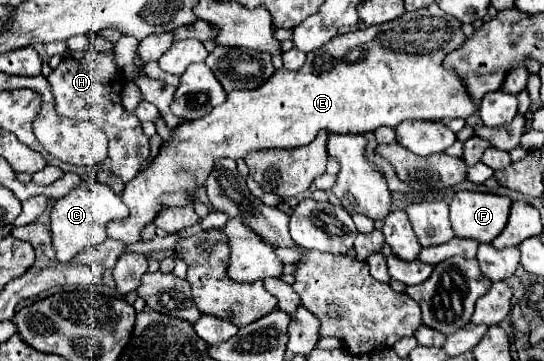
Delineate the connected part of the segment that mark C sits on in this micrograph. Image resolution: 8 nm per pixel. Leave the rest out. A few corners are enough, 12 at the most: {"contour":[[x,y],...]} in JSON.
{"contour":[[81,181],[51,207],[61,263],[107,239],[129,209],[109,185]]}

